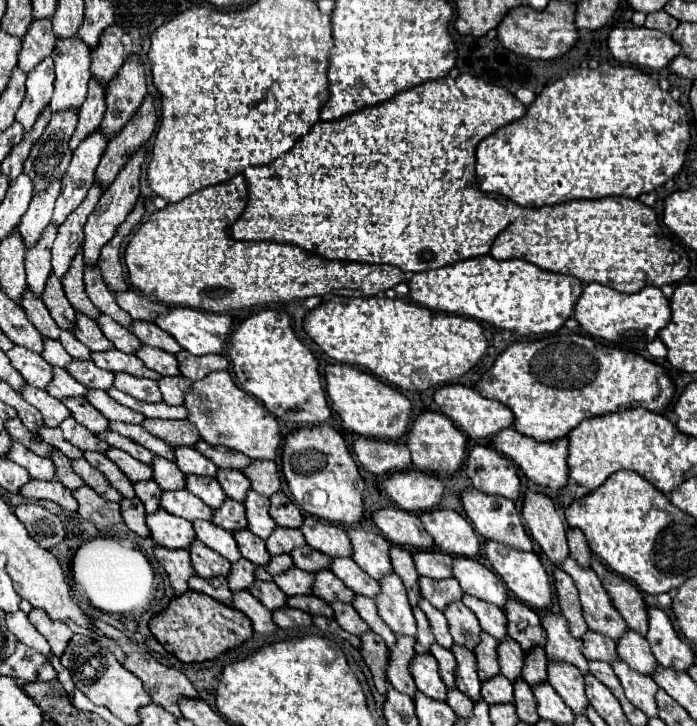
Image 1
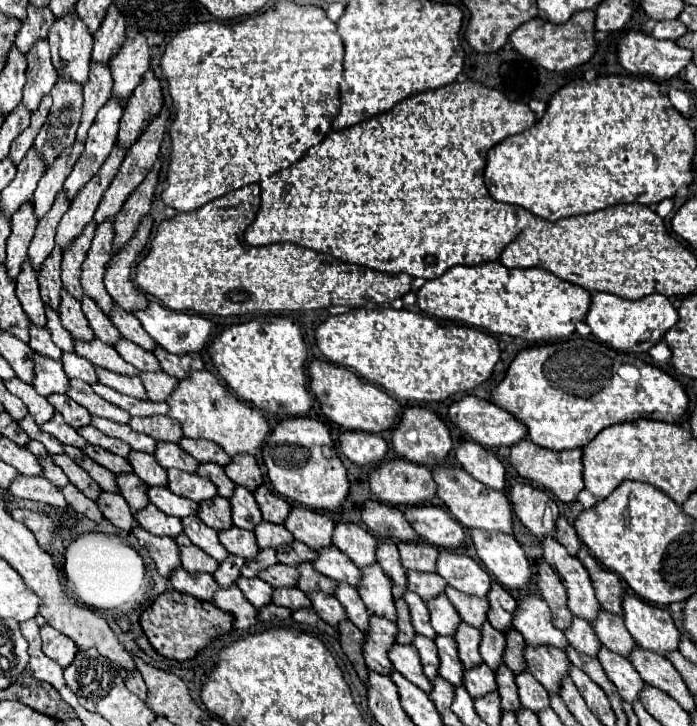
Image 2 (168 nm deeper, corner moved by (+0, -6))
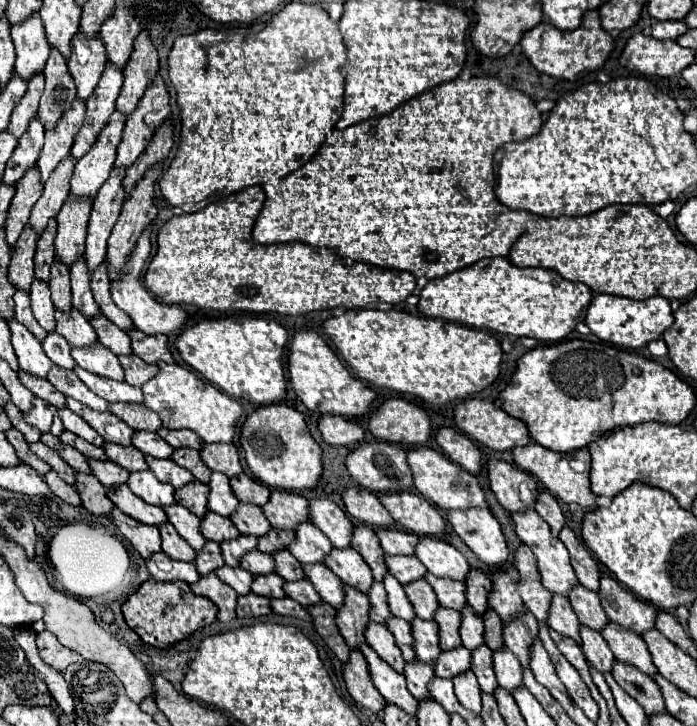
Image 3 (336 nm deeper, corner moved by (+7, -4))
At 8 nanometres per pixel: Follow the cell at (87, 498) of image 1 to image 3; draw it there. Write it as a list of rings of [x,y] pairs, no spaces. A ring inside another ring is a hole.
[[[53,469],[47,471],[47,473],[43,475],[43,479],[45,479],[45,483],[49,485],[49,489],[51,489],[59,499],[63,499],[63,501],[67,501],[67,503],[71,503],[71,505],[81,505],[81,499],[79,499],[79,493],[75,491],[75,487],[71,487],[71,485],[65,483],[65,481],[61,481]]]

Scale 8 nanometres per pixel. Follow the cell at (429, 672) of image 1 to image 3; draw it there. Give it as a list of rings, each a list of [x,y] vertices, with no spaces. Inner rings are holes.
[[[369,621],[367,623],[367,629],[365,629],[365,643],[369,643],[369,647],[373,647],[377,651],[377,655],[387,661],[395,671],[403,673],[403,657],[401,657],[401,651],[399,647],[395,645],[395,639],[393,635],[389,633],[389,629],[385,625],[379,625],[375,621]]]

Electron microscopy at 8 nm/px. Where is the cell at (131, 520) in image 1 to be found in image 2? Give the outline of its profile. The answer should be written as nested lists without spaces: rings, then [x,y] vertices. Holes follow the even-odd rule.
[[[106,491],[100,495],[98,499],[98,505],[100,505],[100,511],[104,513],[104,517],[114,525],[114,527],[120,527],[124,531],[132,531],[134,527],[138,527],[136,519],[134,519],[134,513],[132,509],[128,507],[126,499],[120,497],[120,495],[108,495]]]

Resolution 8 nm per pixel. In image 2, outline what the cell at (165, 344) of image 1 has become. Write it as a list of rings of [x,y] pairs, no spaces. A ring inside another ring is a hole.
[[[114,305],[110,319],[112,319],[112,323],[120,329],[120,333],[122,333],[124,339],[128,339],[128,341],[144,347],[146,351],[154,351],[154,349],[158,347],[158,343],[150,339],[150,335],[144,331],[142,323],[140,323],[132,313],[126,313],[126,311],[122,311],[118,305]]]

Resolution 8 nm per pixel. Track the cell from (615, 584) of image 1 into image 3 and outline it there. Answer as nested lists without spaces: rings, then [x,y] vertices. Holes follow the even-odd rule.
[[[565,525],[559,533],[559,539],[565,543],[565,547],[569,549],[571,555],[571,565],[575,569],[575,575],[579,579],[579,583],[591,591],[599,589],[599,567],[597,561],[593,559],[591,551],[575,537],[575,533]]]

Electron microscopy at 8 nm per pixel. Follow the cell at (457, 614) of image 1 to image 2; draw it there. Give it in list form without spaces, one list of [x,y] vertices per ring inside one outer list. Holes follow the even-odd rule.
[[[438,595],[436,599],[428,601],[428,611],[432,617],[432,627],[438,635],[446,635],[446,637],[454,637],[458,625],[462,623],[458,611],[454,609],[454,605],[450,603],[450,599],[446,595]]]

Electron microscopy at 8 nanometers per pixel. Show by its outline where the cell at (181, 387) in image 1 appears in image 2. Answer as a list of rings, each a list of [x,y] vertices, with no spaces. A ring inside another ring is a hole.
[[[160,371],[160,373],[140,373],[140,379],[148,391],[148,397],[152,401],[166,401],[168,395],[178,387],[178,381],[174,377],[170,377],[168,373]]]

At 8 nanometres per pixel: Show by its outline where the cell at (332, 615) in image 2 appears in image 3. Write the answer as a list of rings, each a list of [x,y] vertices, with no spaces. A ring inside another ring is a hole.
[[[307,579],[289,581],[289,583],[283,585],[283,589],[285,589],[285,593],[287,593],[291,599],[299,601],[303,607],[309,607],[309,605],[315,605],[315,603],[321,601],[319,593],[313,589],[311,581],[307,581]]]

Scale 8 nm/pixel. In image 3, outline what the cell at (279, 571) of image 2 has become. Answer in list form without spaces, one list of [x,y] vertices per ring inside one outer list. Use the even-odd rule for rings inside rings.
[[[257,549],[245,553],[245,555],[241,557],[239,565],[241,565],[245,571],[253,573],[253,575],[263,575],[263,573],[273,573],[273,571],[275,571],[275,561],[273,561],[273,557],[267,555],[267,553],[261,553],[261,551],[257,551]]]

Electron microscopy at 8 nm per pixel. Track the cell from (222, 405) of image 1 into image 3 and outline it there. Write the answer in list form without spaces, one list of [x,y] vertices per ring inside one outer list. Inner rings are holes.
[[[159,363],[157,367],[159,373],[153,379],[149,379],[141,387],[141,391],[143,405],[153,409],[161,417],[163,427],[191,429],[205,443],[231,443],[237,423],[245,417],[241,405],[187,367],[181,367],[177,363]]]

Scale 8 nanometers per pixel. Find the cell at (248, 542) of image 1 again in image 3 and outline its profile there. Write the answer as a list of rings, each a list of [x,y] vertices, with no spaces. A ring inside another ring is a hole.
[[[207,511],[205,517],[201,517],[201,535],[209,541],[225,541],[225,539],[235,539],[239,537],[237,527],[229,521],[229,517],[221,517],[213,511]]]

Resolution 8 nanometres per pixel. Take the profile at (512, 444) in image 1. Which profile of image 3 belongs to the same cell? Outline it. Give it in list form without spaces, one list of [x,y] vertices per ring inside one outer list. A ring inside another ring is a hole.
[[[531,443],[531,445],[525,445],[525,447],[513,449],[513,457],[515,457],[515,463],[523,471],[537,477],[543,483],[543,487],[551,495],[561,499],[563,503],[567,503],[567,505],[577,503],[581,507],[593,507],[595,505],[597,495],[589,487],[589,471],[591,471],[589,449],[579,449],[579,451],[571,451],[571,453],[557,453],[557,451],[545,449],[537,443]]]

